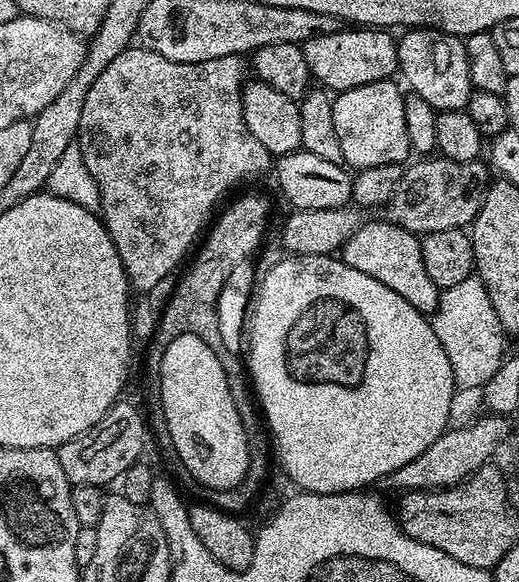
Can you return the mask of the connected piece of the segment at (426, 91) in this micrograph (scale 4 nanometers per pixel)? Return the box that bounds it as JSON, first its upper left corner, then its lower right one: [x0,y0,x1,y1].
[397,27,475,113]

